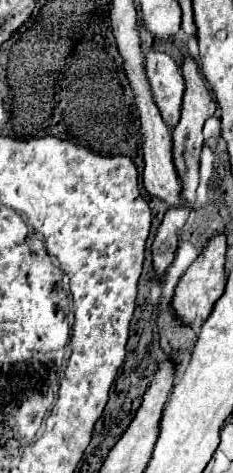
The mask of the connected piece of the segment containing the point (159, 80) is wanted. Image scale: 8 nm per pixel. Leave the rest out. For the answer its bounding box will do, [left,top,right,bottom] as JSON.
[146,49,184,127]

